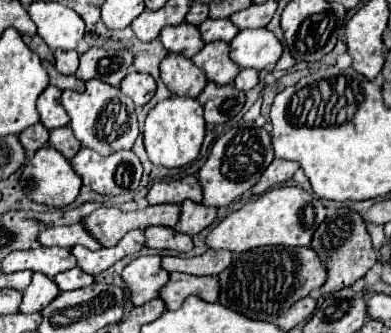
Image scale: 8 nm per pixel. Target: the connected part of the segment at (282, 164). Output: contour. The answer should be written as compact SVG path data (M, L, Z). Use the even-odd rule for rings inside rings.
M274 159L268 169L262 173L260 181L252 187L252 193L254 195L262 195L266 193L268 189L280 185L280 183L286 183L288 179L292 179L292 175L298 171L298 163L296 161L284 161L284 159Z

